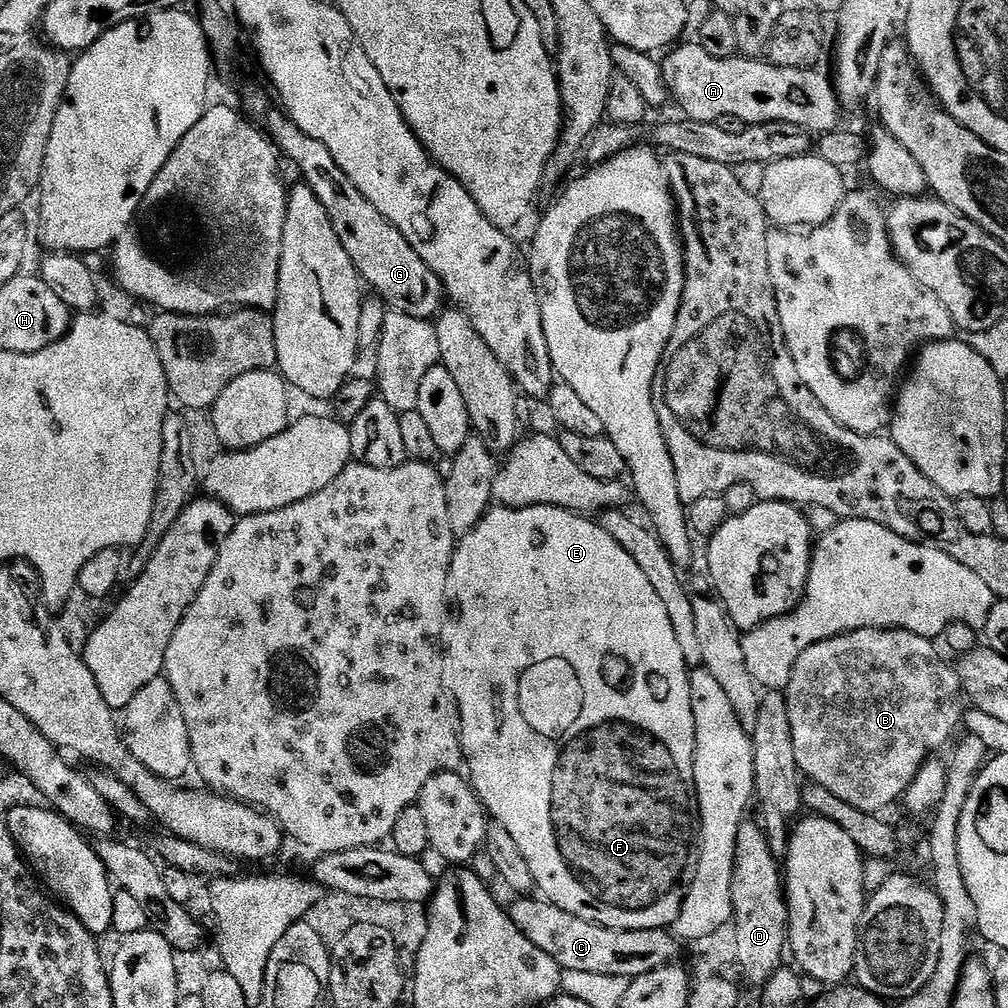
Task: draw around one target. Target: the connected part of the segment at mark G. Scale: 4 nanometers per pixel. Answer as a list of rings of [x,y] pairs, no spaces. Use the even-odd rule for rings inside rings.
[[[248,88],[244,92],[244,104],[256,116],[264,116],[263,127],[267,135],[274,141],[281,153],[285,152],[300,167],[303,183],[322,202],[330,222],[334,226],[334,234],[338,234],[338,242],[342,242],[342,250],[350,254],[350,262],[354,262],[356,274],[365,285],[373,288],[375,295],[383,300],[389,309],[416,316],[420,320],[435,317],[441,311],[440,296],[445,295],[444,285],[414,254],[414,250],[406,238],[362,194],[345,176],[340,175],[338,162],[330,158],[330,150],[322,146],[314,138],[310,138],[279,107],[272,108],[268,96],[260,88]]]

